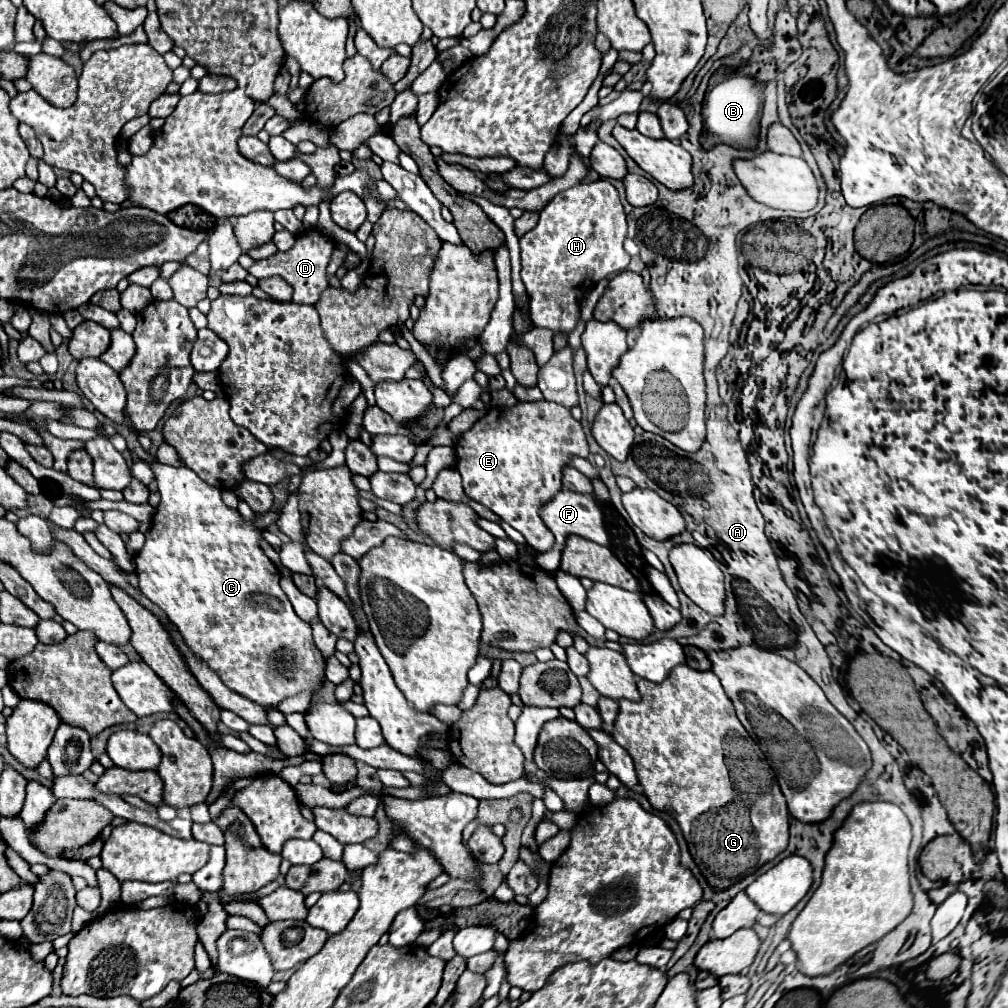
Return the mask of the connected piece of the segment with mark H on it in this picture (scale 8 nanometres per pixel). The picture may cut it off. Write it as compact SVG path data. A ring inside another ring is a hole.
M606 181L594 183L578 183L564 193L558 193L540 213L540 219L532 231L528 231L520 239L522 249L522 281L530 295L530 317L536 327L552 329L554 333L564 331L570 333L580 319L580 299L584 297L586 285L582 283L596 283L612 273L620 273L628 267L630 255L624 251L626 239L626 213L622 201L618 197L616 187Z

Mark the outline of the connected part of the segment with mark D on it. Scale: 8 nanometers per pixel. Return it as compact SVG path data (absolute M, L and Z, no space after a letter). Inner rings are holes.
M308 229L298 235L298 239L290 251L278 251L276 255L272 255L268 259L256 261L248 269L248 273L254 275L256 279L266 279L266 277L278 275L286 283L292 285L292 289L294 289L292 301L294 303L314 305L320 299L322 291L326 289L326 265L330 261L332 251L334 251L334 241L328 235L324 235L320 229Z

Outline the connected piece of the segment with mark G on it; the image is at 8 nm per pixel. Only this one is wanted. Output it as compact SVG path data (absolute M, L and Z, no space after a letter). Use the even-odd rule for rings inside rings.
M678 665L662 683L640 679L638 691L642 701L620 701L612 739L630 753L632 761L636 761L636 773L650 805L670 813L678 821L690 855L712 891L726 891L736 885L732 881L740 881L754 873L750 869L762 867L762 861L766 865L788 847L790 815L776 775L770 765L766 765L766 757L756 741L752 741L738 721L732 701L712 671L696 671L688 665Z

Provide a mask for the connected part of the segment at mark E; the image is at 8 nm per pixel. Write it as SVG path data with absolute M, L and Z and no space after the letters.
M546 399L532 403L516 403L514 407L492 407L484 417L480 417L466 433L462 433L454 445L456 451L456 469L462 475L464 491L470 499L492 509L502 521L510 523L520 531L528 545L538 553L554 545L552 531L544 525L540 509L556 497L562 489L562 469L570 465L572 457L588 457L588 443L582 431L582 425L570 415L570 409L550 403Z

